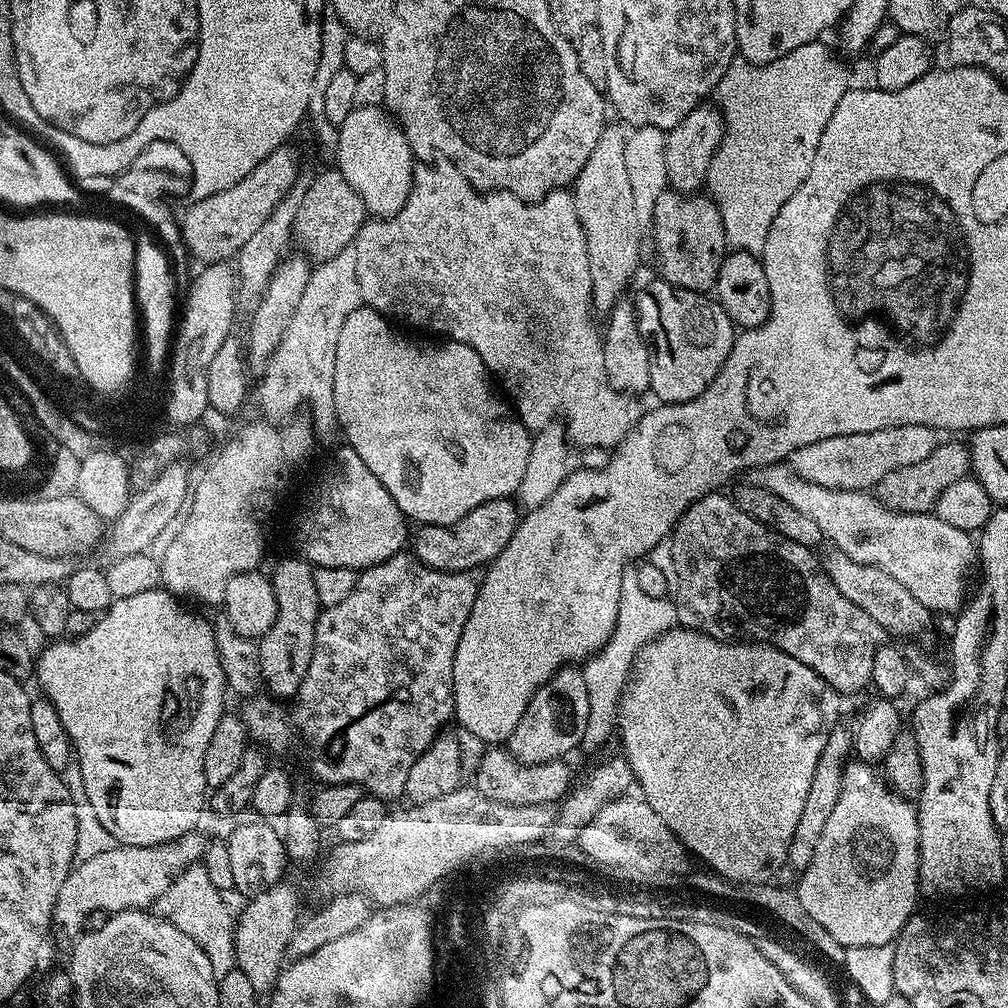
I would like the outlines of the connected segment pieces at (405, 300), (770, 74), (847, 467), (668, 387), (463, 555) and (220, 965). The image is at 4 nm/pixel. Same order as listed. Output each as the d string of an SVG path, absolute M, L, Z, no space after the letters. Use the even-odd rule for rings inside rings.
M436 163L440 164L428 164L425 168L420 166L415 169L412 189L405 204L397 213L387 218L369 219L360 227L354 247L361 301L385 318L391 318L393 321L401 320L404 324L412 323L416 328L429 328L432 332L445 332L448 335L445 337L451 338L455 343L473 348L482 358L485 369L504 383L504 388L508 391L513 406L516 407L515 415L525 428L543 430L560 418L556 416L565 416L568 419L566 435L573 445L581 444L584 448L605 448L605 450L615 448L640 419L642 407L640 408L639 402L636 401L639 399L633 398L629 393L615 392L606 378L602 336L598 331L598 324L596 328L595 322L592 321L594 309L592 283L590 282L590 258L586 254L586 238L578 222L578 210L573 193L568 190L557 190L548 193L542 200L529 202L520 200L509 192L495 190L483 192L473 188L453 164Z
M820 43L798 46L769 64L733 63L716 87L714 100L724 118L724 136L708 168L706 188L722 214L724 233L733 249L763 253L778 210L786 206L798 186L802 186L806 174L810 174L810 162L814 162L818 142L822 142L822 130L826 130L830 114L834 114L838 102L849 91L843 62L835 60L831 50Z
M896 424L892 428L883 428L873 432L831 436L825 440L802 446L797 452L793 452L790 464L797 476L823 488L833 488L839 492L862 492L875 489L876 483L886 478L886 474L890 474L894 469L911 466L914 462L922 462L922 458L930 458L930 454L938 443L936 436L937 433L924 424Z
M659 278L653 280L649 288L642 289L637 296L634 296L636 321L640 333L644 335L644 341L648 344L648 353L652 356L651 391L656 392L657 401L665 404L681 404L701 396L708 389L710 381L719 374L720 368L732 352L734 325L722 310L722 306L717 304L711 295L682 290Z
M512 498L487 500L474 510L467 512L455 524L425 524L417 527L414 555L427 568L437 568L439 572L466 572L487 566L504 549L506 542L514 534L520 523L521 513L516 513L517 501Z
M202 864L187 868L168 888L160 901L164 918L178 926L184 934L190 935L200 944L205 952L208 972L213 981L219 982L227 974L235 971L236 956L234 948L234 932L246 898L235 889L218 890Z

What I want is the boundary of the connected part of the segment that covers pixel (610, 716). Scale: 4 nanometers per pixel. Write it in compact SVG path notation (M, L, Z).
M632 574L624 576L624 581L620 587L620 605L618 606L618 616L616 625L610 634L610 638L604 643L604 647L595 656L588 657L583 665L582 671L586 678L586 694L590 698L590 722L586 722L586 734L584 735L583 747L600 748L608 740L608 735L613 735L618 724L618 709L620 707L620 696L623 695L628 681L632 675L633 665L636 663L636 655L642 648L647 646L649 640L655 640L669 628L677 627L676 605L671 599L650 598L635 582Z

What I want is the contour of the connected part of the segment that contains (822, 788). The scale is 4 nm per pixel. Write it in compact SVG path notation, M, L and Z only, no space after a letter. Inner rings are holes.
M838 726L830 734L830 738L826 738L822 758L818 758L818 766L814 766L814 782L810 782L810 794L806 794L806 806L802 806L798 826L794 826L794 838L790 838L790 846L784 855L784 868L787 871L802 874L810 866L818 850L818 842L822 842L822 830L826 830L826 822L830 822L834 806L838 806L838 798L844 785L844 770L850 760L848 752L850 756L853 744L854 732L851 727Z

